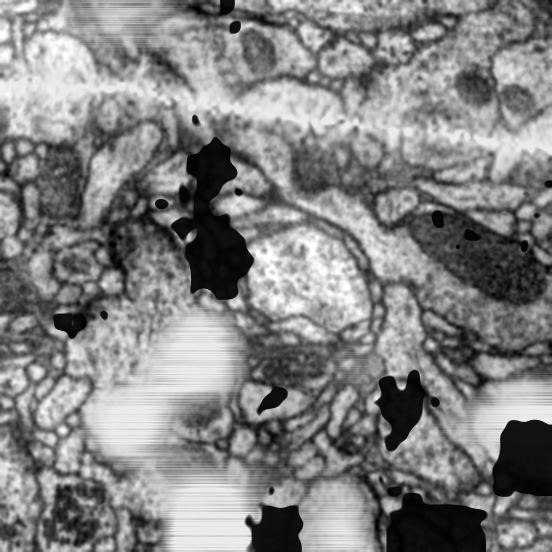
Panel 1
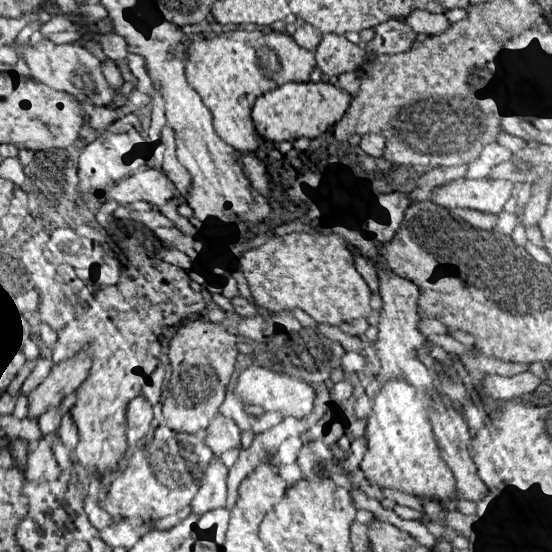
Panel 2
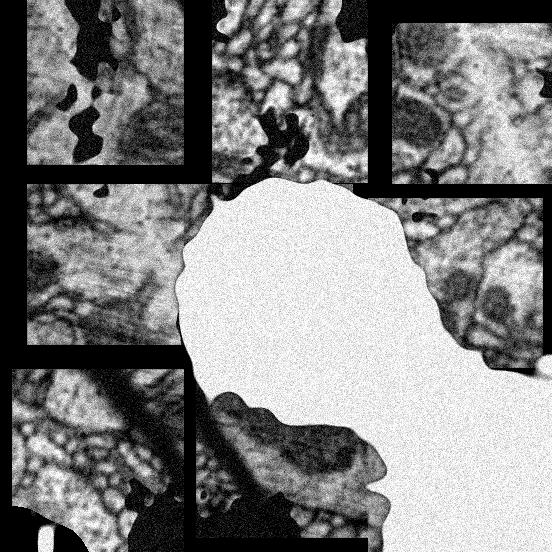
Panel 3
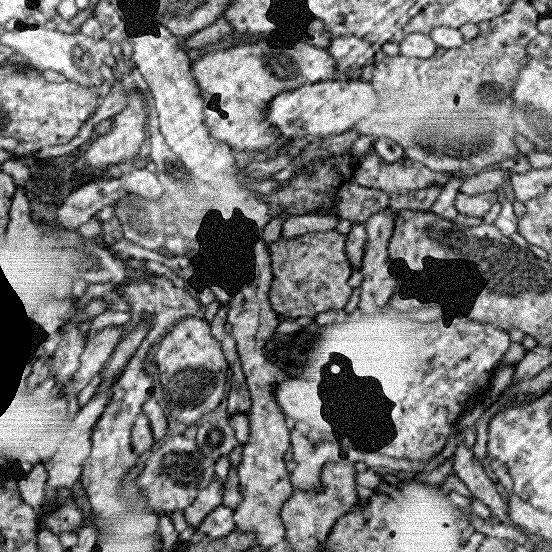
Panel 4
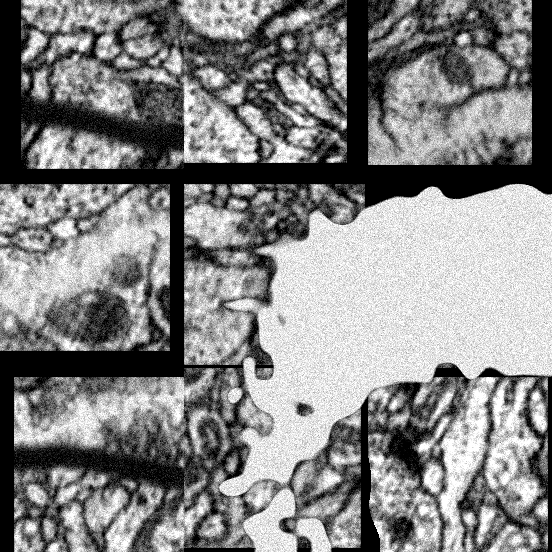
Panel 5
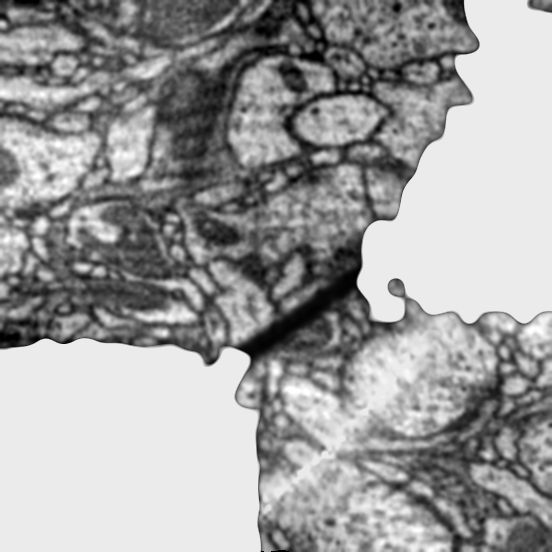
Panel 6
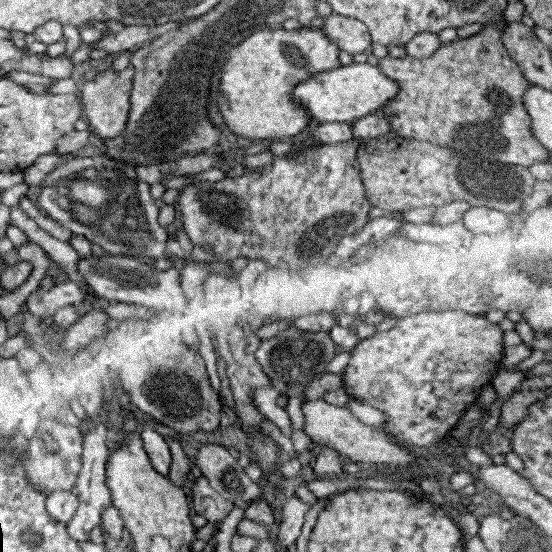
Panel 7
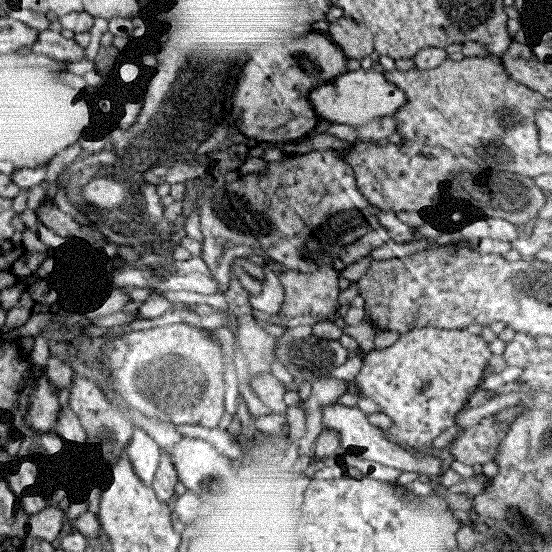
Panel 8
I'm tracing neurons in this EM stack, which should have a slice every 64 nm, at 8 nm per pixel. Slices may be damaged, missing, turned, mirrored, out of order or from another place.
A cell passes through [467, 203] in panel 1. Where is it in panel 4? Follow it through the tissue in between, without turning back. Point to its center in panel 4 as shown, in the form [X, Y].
[479, 206]

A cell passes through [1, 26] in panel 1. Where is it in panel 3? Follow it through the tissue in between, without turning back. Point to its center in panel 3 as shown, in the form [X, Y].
[65, 209]

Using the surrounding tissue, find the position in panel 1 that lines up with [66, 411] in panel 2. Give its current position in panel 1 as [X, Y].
[80, 419]

